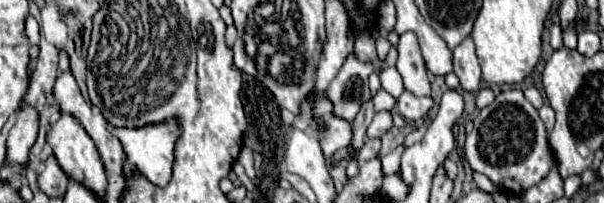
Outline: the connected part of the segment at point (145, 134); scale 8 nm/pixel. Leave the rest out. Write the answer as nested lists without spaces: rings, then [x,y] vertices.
[[[175,120],[161,122],[155,126],[145,126],[145,128],[115,128],[109,126],[109,130],[121,140],[123,150],[125,150],[125,174],[129,176],[133,168],[137,168],[145,178],[149,178],[157,186],[165,186],[171,180],[171,168],[173,168],[173,148],[175,140],[179,136],[179,128]]]

